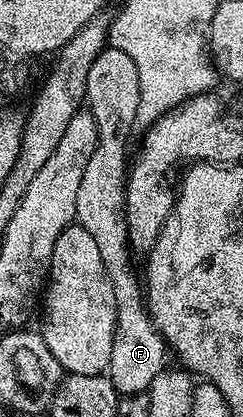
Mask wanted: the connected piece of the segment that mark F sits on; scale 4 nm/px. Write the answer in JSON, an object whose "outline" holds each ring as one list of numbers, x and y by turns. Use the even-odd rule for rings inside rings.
{"outline":[[107,47,100,51,100,55,96,55,96,63,92,63,92,68,88,71,88,83,86,84,85,104,88,106,88,111,92,115,92,119,96,119,96,127,98,128,98,138,96,139,96,151,92,151,92,155,88,159,88,163,84,166,84,176,80,178,80,187,76,191,76,211,74,212,77,224,84,227,84,231,88,231,88,235,92,235,92,240,96,243,96,247,100,250,100,259,104,259,104,271,108,275,108,279,112,283,112,295,116,299,116,335,112,343,112,359,108,370,109,376,114,382,116,391,119,395,129,395,132,393,145,393,150,388,152,379,156,379,156,375,165,373,168,368,168,346,166,340,160,335,160,331,154,325,154,320,150,318,150,311,146,308,146,299,144,296,144,285,140,280,140,273,134,270,134,261,132,250,130,248,130,240,128,239,128,219,126,218,126,178,128,176,128,158,132,153,132,145,130,149,130,135,138,125,136,119,136,106,140,103,140,75,136,75,136,63,132,63,132,59,128,59,128,55,124,55,124,51]]}

